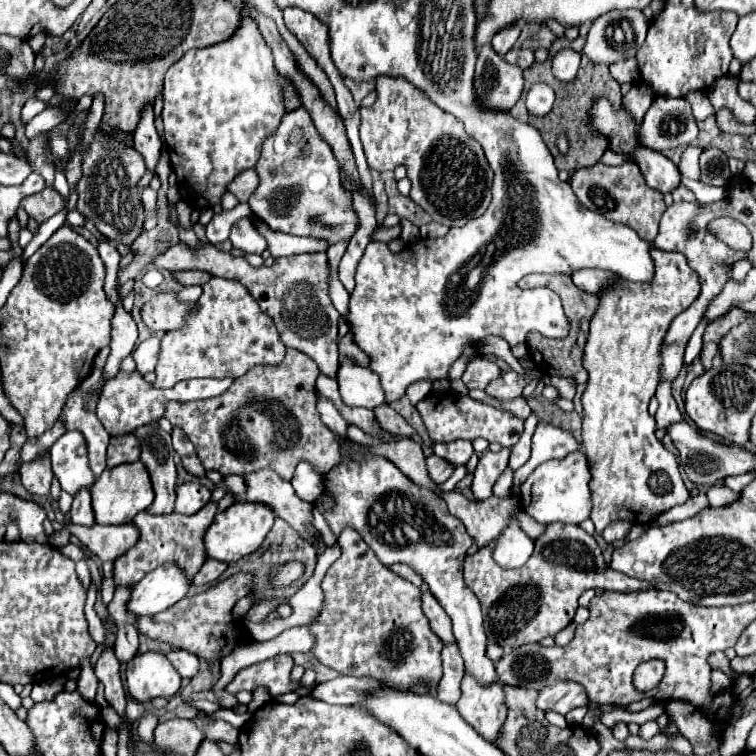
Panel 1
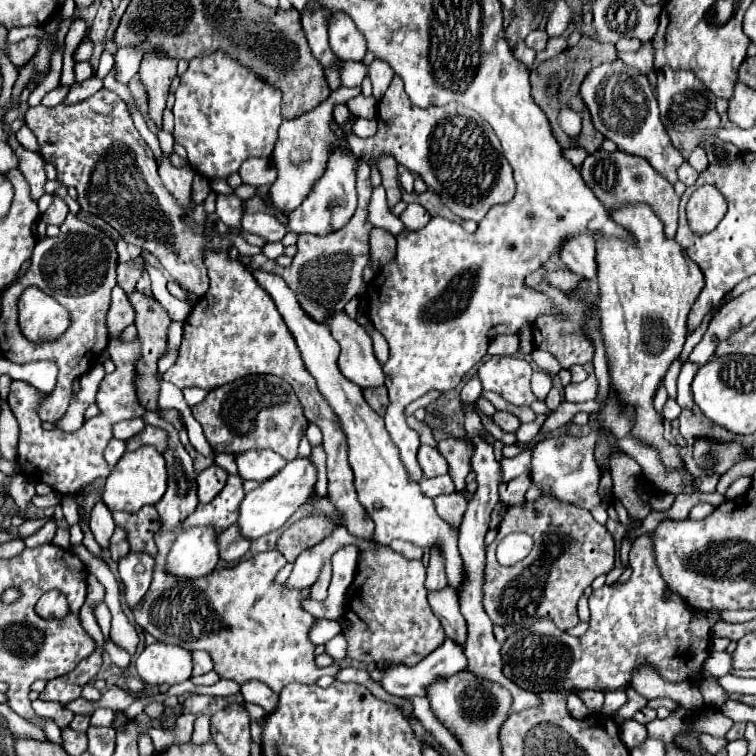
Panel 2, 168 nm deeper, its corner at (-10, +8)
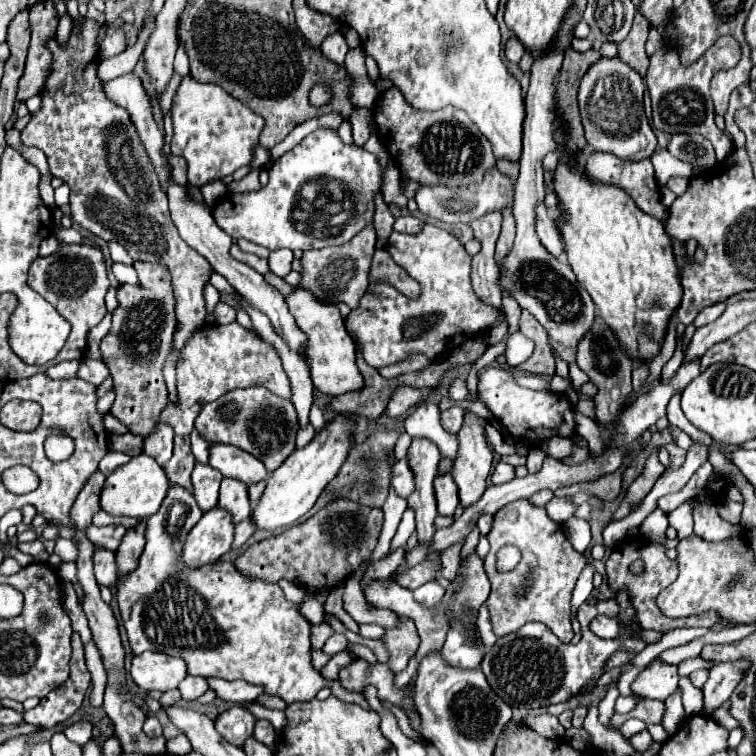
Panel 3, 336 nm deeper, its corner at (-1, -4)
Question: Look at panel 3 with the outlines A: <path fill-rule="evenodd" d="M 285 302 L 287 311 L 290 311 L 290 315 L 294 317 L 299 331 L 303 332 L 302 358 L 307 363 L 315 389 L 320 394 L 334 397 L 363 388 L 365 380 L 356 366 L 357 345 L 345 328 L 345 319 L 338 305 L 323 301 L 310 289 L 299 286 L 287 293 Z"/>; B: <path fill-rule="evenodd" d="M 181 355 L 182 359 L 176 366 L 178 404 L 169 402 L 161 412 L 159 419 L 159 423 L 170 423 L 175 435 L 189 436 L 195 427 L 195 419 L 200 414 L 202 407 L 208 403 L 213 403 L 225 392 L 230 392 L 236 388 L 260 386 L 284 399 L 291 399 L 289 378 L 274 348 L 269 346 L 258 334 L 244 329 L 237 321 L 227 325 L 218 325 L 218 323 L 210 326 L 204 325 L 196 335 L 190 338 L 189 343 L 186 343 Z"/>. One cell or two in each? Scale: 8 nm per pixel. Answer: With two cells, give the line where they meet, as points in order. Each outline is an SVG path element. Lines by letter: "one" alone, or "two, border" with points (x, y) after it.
A: one
B: one

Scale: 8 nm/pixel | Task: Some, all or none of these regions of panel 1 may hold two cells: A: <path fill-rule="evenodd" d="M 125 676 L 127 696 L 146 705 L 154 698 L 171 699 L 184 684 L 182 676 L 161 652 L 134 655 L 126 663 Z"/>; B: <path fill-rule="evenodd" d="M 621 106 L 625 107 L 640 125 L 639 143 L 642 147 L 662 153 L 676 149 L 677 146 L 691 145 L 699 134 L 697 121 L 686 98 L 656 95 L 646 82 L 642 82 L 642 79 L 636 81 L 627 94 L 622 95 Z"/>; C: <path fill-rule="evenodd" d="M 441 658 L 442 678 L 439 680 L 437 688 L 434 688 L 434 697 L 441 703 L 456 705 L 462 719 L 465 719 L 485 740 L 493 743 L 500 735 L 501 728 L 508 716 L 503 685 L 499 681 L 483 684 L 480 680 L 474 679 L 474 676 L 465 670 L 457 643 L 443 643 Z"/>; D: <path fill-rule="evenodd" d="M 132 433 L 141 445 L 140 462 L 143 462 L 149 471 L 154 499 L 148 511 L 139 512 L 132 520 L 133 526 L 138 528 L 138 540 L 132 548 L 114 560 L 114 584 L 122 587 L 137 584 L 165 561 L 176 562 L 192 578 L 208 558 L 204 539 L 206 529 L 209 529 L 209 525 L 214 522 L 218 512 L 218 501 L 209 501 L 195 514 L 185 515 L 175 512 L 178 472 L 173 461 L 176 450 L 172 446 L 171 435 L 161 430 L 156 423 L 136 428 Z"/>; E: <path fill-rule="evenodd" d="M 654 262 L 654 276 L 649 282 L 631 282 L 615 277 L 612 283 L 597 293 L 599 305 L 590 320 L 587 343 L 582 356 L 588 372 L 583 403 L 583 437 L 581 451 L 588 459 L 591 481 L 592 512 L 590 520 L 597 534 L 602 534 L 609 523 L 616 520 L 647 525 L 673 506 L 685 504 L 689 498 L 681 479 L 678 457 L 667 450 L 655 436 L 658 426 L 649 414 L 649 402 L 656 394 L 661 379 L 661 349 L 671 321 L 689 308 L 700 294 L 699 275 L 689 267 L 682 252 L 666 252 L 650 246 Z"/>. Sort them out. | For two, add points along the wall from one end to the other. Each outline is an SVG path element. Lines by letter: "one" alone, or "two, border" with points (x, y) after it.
A: one
B: two, border (656, 95), (652, 99), (640, 124)
C: two, border (466, 671), (460, 679), (460, 697), (456, 704)
D: two, border (174, 511), (166, 514), (147, 512)
E: one

